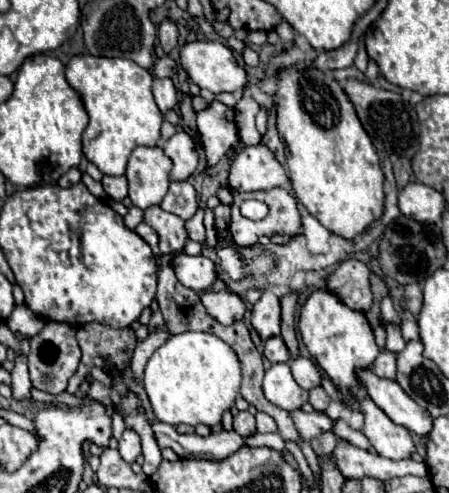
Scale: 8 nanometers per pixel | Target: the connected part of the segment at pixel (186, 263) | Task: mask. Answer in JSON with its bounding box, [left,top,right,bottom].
[174,254,218,292]

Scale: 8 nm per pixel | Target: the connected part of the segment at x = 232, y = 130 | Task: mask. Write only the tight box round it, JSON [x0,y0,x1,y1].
[198,100,238,166]

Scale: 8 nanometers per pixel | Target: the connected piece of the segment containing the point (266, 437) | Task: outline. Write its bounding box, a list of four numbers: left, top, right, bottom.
[252,434,296,466]

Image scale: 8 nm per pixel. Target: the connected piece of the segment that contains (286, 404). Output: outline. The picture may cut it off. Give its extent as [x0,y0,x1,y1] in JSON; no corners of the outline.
[264,364,308,412]

